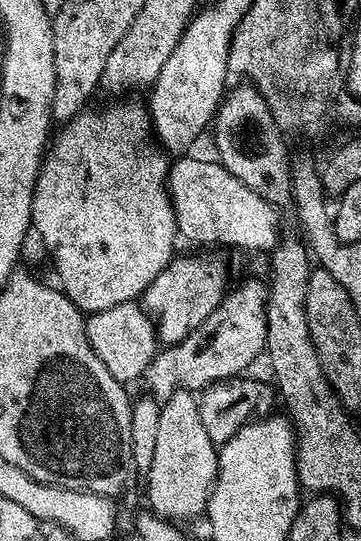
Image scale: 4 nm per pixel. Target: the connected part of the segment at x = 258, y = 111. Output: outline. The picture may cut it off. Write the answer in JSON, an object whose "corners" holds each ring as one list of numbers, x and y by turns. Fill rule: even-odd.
{"corners":[[251,85,240,86,244,87,232,87,223,96,223,102,216,111,215,158,227,171,234,173,242,185,254,189,258,197,277,209,284,209,284,206,287,208,292,201,292,159,284,144,285,136,274,121,262,93]]}

